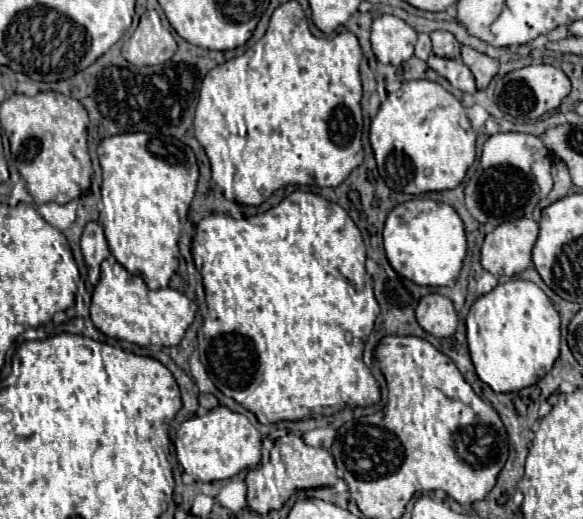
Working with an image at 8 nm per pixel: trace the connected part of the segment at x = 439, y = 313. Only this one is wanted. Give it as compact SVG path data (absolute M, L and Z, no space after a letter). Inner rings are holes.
M439 293L425 295L419 301L415 315L417 315L417 323L435 337L451 337L453 331L457 329L457 321L459 321L451 299L439 295Z

